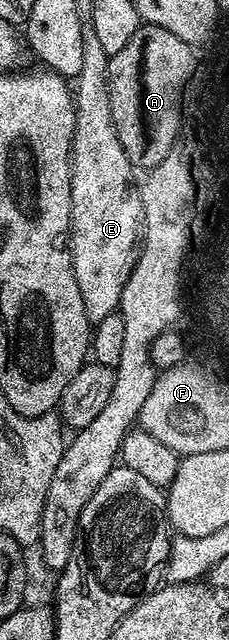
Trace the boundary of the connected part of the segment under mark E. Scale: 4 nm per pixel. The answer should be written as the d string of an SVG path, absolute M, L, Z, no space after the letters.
M93 33L83 34L84 59L80 61L80 73L73 80L74 97L74 138L70 140L70 260L80 285L80 297L84 297L84 309L91 324L97 325L104 317L118 311L118 298L138 260L142 242L142 205L130 196L130 171L132 164L124 153L112 125L112 113L108 109L108 89L106 88L106 60L108 56L96 41Z

